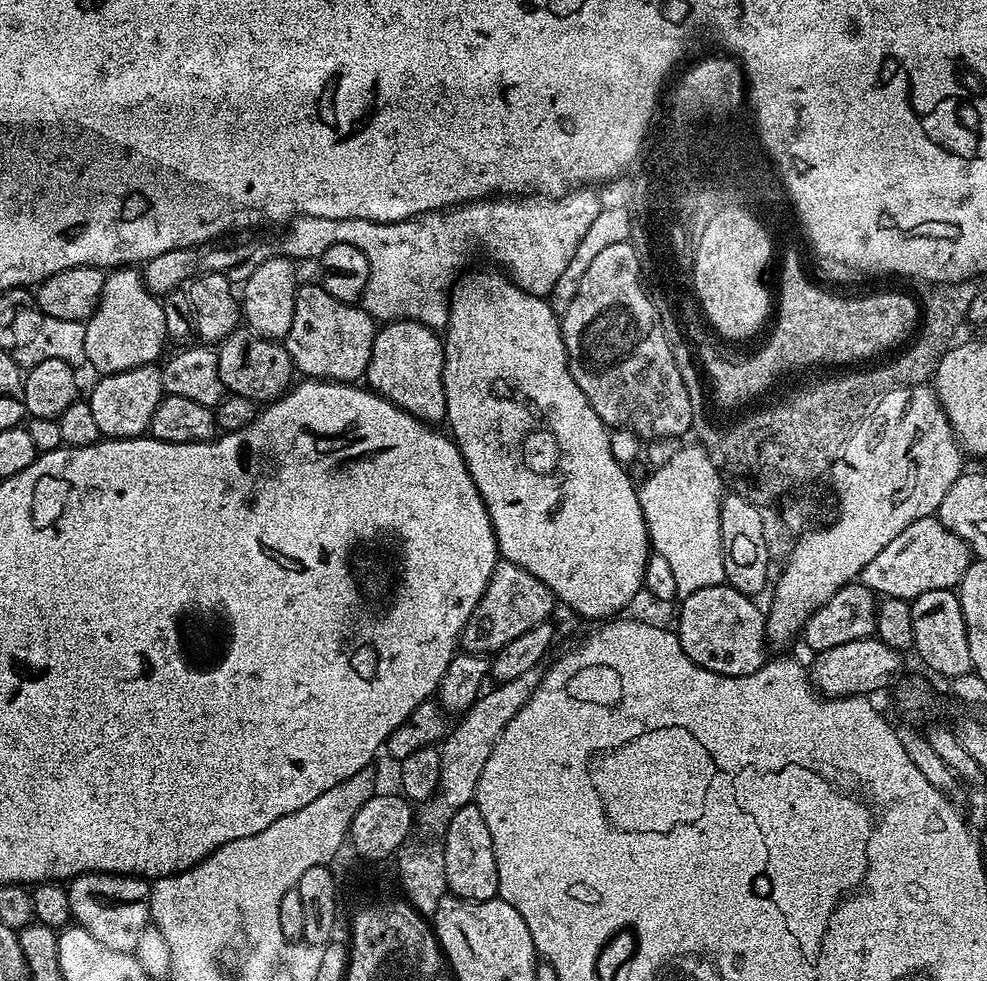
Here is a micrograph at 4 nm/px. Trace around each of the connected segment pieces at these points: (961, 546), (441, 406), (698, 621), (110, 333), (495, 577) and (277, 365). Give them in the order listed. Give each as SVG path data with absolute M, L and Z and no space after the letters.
M927 516L902 530L870 566L859 574L859 583L881 597L902 598L909 602L930 590L955 589L966 574L970 563L970 549L962 538L958 538L936 516Z
M390 320L377 331L374 350L370 350L366 384L391 404L425 422L443 421L448 411L442 373L444 341L433 329L416 320Z
M727 582L706 586L683 597L680 604L680 621L674 625L676 637L680 640L682 650L686 650L686 658L690 658L698 666L723 676L749 676L758 671L766 662L766 616L756 605L753 597L734 589Z
M130 266L113 269L105 277L103 292L95 308L96 313L86 320L84 329L86 330L86 361L97 368L97 373L125 372L143 364L156 364L161 359L160 351L164 348L164 342L169 339L166 316L161 301L154 293L147 290L143 275L137 269Z
M501 559L494 574L488 579L488 586L474 614L464 628L463 651L495 654L506 646L506 642L514 642L518 634L526 634L526 630L534 630L534 626L545 623L555 608L558 608L558 601L546 582L530 574L530 570L520 564Z
M237 330L220 341L216 361L225 389L233 396L253 402L278 400L294 383L292 359L283 343L280 340L268 340L251 330Z

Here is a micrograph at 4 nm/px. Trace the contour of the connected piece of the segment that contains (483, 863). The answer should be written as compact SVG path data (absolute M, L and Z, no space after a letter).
M475 803L462 806L442 833L445 852L445 882L447 891L459 900L494 900L498 896L498 866L494 862L494 842L486 818Z

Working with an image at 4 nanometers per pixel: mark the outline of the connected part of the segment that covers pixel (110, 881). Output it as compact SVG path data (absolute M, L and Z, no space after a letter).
M88 872L84 876L77 876L66 889L71 919L79 927L98 938L102 946L110 946L110 950L135 953L142 934L150 927L152 918L152 890L149 881L139 876L111 876L105 872Z

